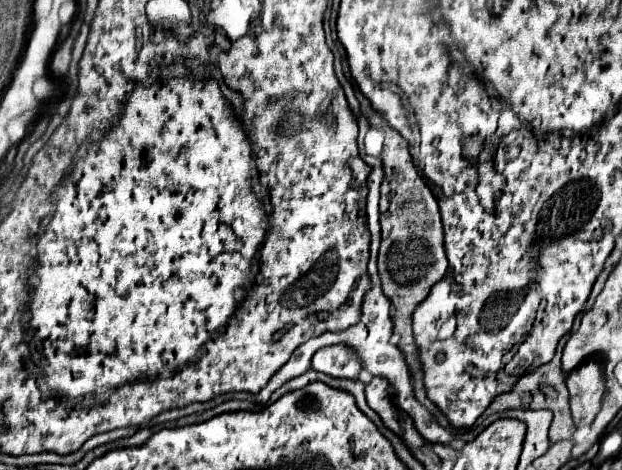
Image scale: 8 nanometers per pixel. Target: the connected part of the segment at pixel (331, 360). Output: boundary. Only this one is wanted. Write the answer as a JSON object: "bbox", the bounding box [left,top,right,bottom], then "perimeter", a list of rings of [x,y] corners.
{"bbox":[312,345,362,379],"perimeter":[[[330,345],[314,353],[312,369],[332,377],[358,379],[358,373],[362,371],[362,361],[348,345]]]}

